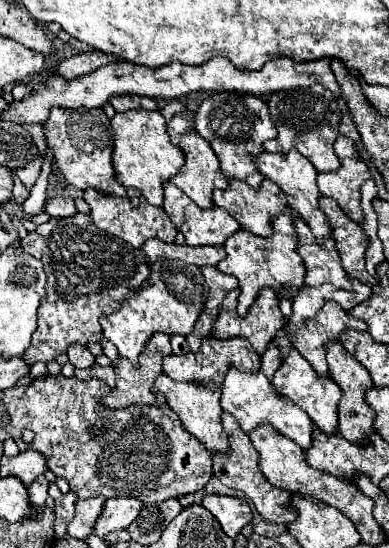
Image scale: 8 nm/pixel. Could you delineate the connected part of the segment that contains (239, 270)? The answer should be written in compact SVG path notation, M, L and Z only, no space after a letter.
M276 216L272 220L274 234L270 238L260 238L248 230L238 230L226 242L226 258L220 260L216 266L224 274L232 274L240 282L240 296L238 296L238 314L246 316L248 308L258 298L262 288L272 288L278 296L294 300L296 294L306 286L306 268L302 264L302 256L298 254L298 236L294 236L294 224L290 216Z

